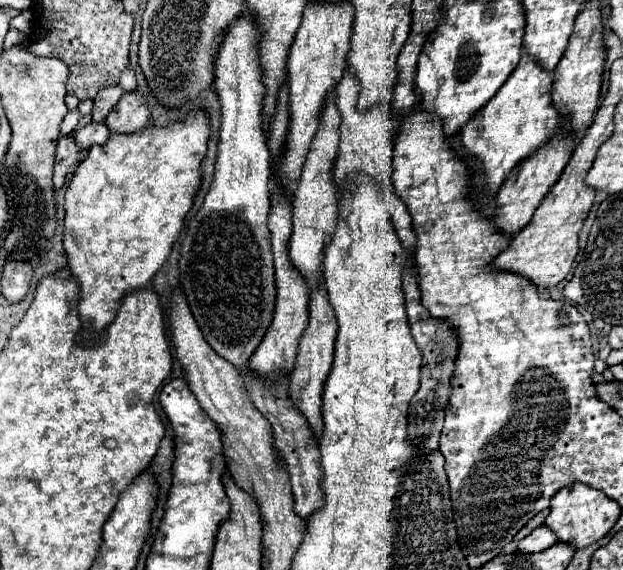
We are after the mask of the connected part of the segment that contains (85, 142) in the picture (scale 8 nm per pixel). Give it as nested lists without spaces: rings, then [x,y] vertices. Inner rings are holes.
[[[91,121],[91,123],[83,125],[83,127],[77,127],[73,137],[77,137],[77,143],[79,143],[83,149],[87,149],[87,147],[91,147],[93,143],[105,143],[107,137],[109,137],[109,129],[107,129],[105,123],[95,123],[95,121]]]

